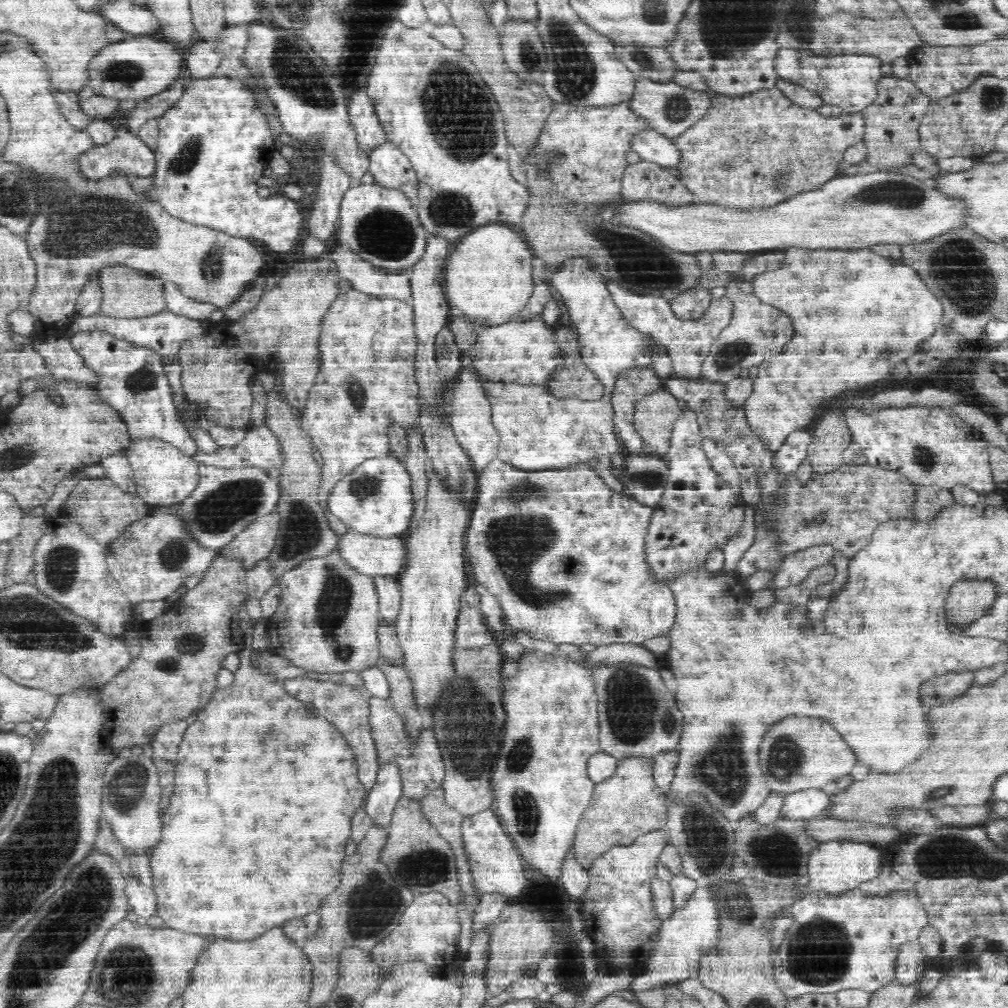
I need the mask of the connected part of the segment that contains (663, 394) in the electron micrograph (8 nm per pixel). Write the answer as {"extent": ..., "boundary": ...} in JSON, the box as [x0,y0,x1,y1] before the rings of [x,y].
{"extent":[632,379,681,456],"boundary":[[[664,379],[661,383],[662,385],[657,390],[634,402],[632,416],[636,430],[643,435],[644,440],[647,442],[648,450],[646,450],[646,453],[664,456],[669,450],[673,424],[676,422],[681,410],[678,399],[666,389]]]}

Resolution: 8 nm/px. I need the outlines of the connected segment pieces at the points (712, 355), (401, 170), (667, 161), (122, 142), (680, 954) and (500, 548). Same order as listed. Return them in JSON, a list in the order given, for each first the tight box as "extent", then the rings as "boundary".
[{"extent":[700,252,792,382],"boundary":[[[760,252],[753,254],[754,258],[744,263],[744,266],[732,272],[732,280],[724,285],[724,294],[734,302],[735,308],[730,324],[720,333],[718,340],[712,344],[706,360],[701,366],[700,377],[714,382],[728,382],[740,376],[742,370],[756,368],[766,361],[770,354],[779,353],[786,342],[792,338],[792,320],[780,310],[772,310],[772,306],[766,306],[764,302],[756,300],[750,294],[742,292],[740,284],[750,282],[757,274],[766,270],[780,268],[784,261],[783,252]]]},{"extent":[369,138,417,206],"boundary":[[[389,138],[372,146],[369,153],[369,171],[375,182],[386,186],[395,186],[404,190],[416,206],[417,172],[408,157]]]},{"extent":[630,126,680,167],"boundary":[[[644,126],[642,130],[630,134],[630,148],[642,159],[661,167],[674,167],[680,160],[674,142],[650,126]]]},{"extent":[81,123,157,178],"boundary":[[[114,123],[114,138],[92,149],[81,158],[81,169],[88,178],[102,178],[111,173],[152,177],[157,171],[156,153],[139,136]]]},{"extent":[628,887,718,993],"boundary":[[[698,887],[686,904],[680,904],[678,910],[674,908],[674,912],[670,912],[670,918],[664,920],[654,958],[644,967],[643,973],[634,975],[628,990],[633,993],[644,992],[657,988],[664,982],[678,983],[697,977],[700,956],[717,942],[718,932],[718,911],[714,899],[710,897],[710,891],[706,887]]]},{"extent":[464,456,676,646],"boundary":[[[496,456],[479,474],[478,495],[472,506],[471,520],[465,534],[464,551],[470,559],[475,580],[482,583],[489,593],[496,597],[506,624],[513,633],[522,631],[540,640],[578,646],[591,643],[597,646],[612,642],[643,643],[652,636],[669,634],[676,614],[676,601],[666,581],[657,577],[647,561],[647,534],[652,526],[654,514],[656,514],[655,506],[646,506],[625,493],[614,492],[589,466],[576,466],[566,470],[526,471],[516,469]]]}]

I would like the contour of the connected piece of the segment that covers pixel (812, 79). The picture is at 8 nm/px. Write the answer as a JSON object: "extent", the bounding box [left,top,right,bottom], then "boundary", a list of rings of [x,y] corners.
{"extent":[774,48,883,113],"boundary":[[[781,48],[774,58],[774,70],[780,81],[802,86],[820,95],[825,103],[840,107],[844,113],[864,112],[877,96],[877,84],[883,77],[880,59],[865,54],[847,54],[824,58],[807,50]]]}

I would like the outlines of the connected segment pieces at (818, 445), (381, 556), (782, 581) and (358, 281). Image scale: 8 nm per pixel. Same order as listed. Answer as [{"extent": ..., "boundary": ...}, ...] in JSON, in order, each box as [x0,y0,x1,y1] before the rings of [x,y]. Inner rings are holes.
[{"extent":[807,410,854,473],"boundary":[[[839,410],[826,412],[812,426],[812,440],[807,456],[814,473],[830,473],[844,464],[842,452],[854,442],[850,429]]]},{"extent":[338,530,407,578],"boundary":[[[348,530],[339,539],[338,547],[342,558],[345,558],[352,568],[371,577],[397,578],[407,569],[407,546],[404,546],[404,540],[398,536],[380,538]]]},{"extent":[767,546,832,592],"boundary":[[[813,546],[799,553],[789,554],[782,558],[781,566],[767,589],[776,592],[804,583],[815,568],[832,564],[832,556],[832,546]]]},{"extent":[328,248,412,304],"boundary":[[[337,248],[328,256],[337,264],[339,278],[349,280],[352,289],[378,298],[393,298],[412,304],[411,269],[385,271],[346,248]]]}]

